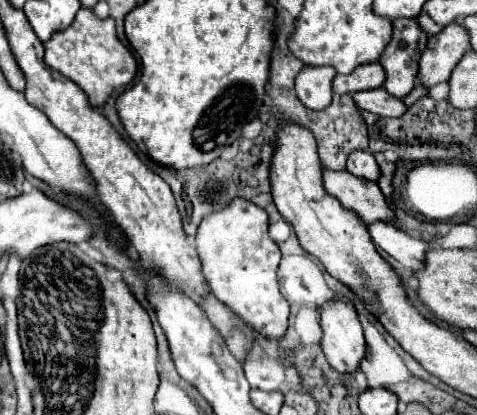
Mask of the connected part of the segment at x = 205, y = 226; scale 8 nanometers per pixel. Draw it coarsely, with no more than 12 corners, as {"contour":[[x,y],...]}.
{"contour":[[242,197],[200,221],[212,293],[280,339],[290,311],[268,213]]}

